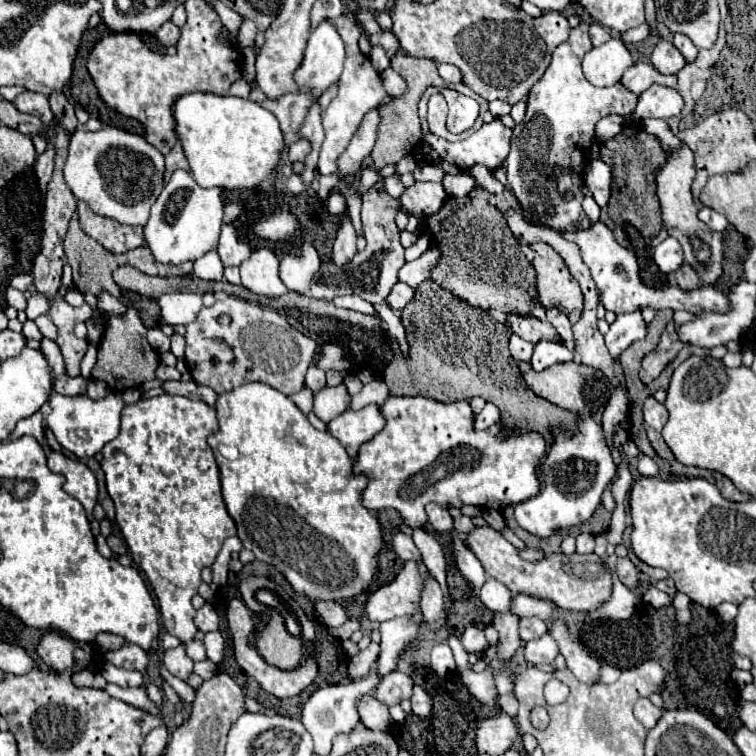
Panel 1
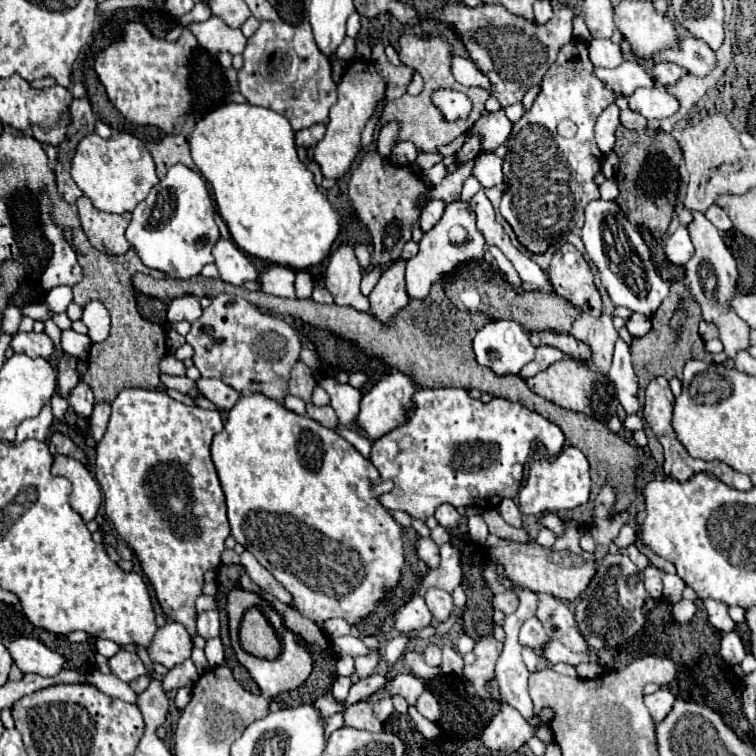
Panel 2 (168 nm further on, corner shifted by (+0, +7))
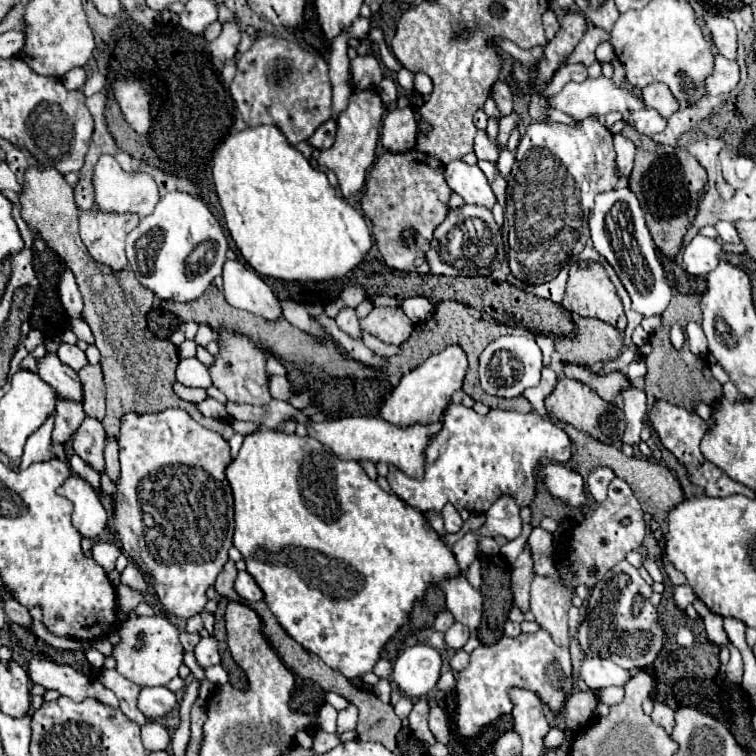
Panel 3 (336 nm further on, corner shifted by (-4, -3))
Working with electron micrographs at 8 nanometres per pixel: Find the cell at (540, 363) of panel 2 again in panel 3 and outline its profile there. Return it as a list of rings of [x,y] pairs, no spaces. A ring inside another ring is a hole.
[[[543,368],[541,382],[523,392],[531,402],[531,412],[527,414],[489,410],[489,414],[481,416],[463,404],[449,404],[443,416],[443,430],[427,446],[425,476],[415,480],[397,468],[389,468],[389,486],[403,502],[421,512],[441,512],[447,502],[457,510],[487,512],[503,494],[513,496],[521,508],[529,506],[537,494],[537,468],[543,464],[565,464],[571,458],[569,436],[553,422],[547,422],[545,398],[555,384],[557,374],[551,368]]]

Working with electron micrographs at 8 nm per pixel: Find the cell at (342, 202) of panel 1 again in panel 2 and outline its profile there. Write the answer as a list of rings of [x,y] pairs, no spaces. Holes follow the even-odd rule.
[[[389,122],[387,126],[383,126],[381,128],[381,132],[379,132],[379,156],[383,158],[383,162],[387,162],[387,164],[391,164],[391,160],[389,160],[389,156],[391,156],[391,148],[395,146],[395,136],[397,136],[397,122]]]

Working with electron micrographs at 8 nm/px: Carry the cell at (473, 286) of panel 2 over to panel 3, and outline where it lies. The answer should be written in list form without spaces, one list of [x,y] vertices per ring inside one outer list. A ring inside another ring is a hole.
[[[573,316],[577,334],[575,338],[555,336],[555,348],[559,354],[567,356],[573,364],[593,366],[595,362],[615,360],[623,350],[623,334],[611,324],[603,324],[595,318]]]

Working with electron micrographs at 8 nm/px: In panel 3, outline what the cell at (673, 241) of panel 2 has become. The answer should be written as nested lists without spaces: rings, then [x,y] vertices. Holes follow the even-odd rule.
[[[695,236],[683,250],[683,268],[693,276],[707,276],[707,272],[715,270],[721,254],[723,242],[719,238]]]

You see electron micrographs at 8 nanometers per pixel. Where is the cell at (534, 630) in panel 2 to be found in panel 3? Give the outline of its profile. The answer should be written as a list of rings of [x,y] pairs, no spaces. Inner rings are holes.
[[[539,630],[535,634],[519,634],[517,638],[503,636],[499,642],[495,642],[491,646],[479,646],[477,650],[473,650],[469,666],[465,670],[457,672],[457,730],[459,730],[459,734],[463,738],[475,738],[485,726],[489,726],[497,718],[509,714],[513,708],[511,698],[507,694],[509,688],[527,688],[527,690],[535,692],[553,714],[561,714],[565,700],[571,696],[571,692],[575,688],[569,648],[557,646],[551,640],[549,632]]]

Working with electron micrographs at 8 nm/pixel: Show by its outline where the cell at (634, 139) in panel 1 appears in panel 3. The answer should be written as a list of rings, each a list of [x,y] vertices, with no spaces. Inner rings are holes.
[[[625,126],[621,134],[629,140],[633,140],[633,144],[637,148],[629,188],[635,192],[635,196],[641,202],[641,208],[645,210],[647,226],[649,226],[649,232],[651,232],[657,248],[667,258],[675,258],[683,244],[683,236],[685,236],[687,228],[691,226],[691,222],[697,216],[699,200],[703,200],[703,196],[705,196],[707,174],[705,174],[703,166],[687,150],[657,144],[649,136],[639,134],[631,126]]]

